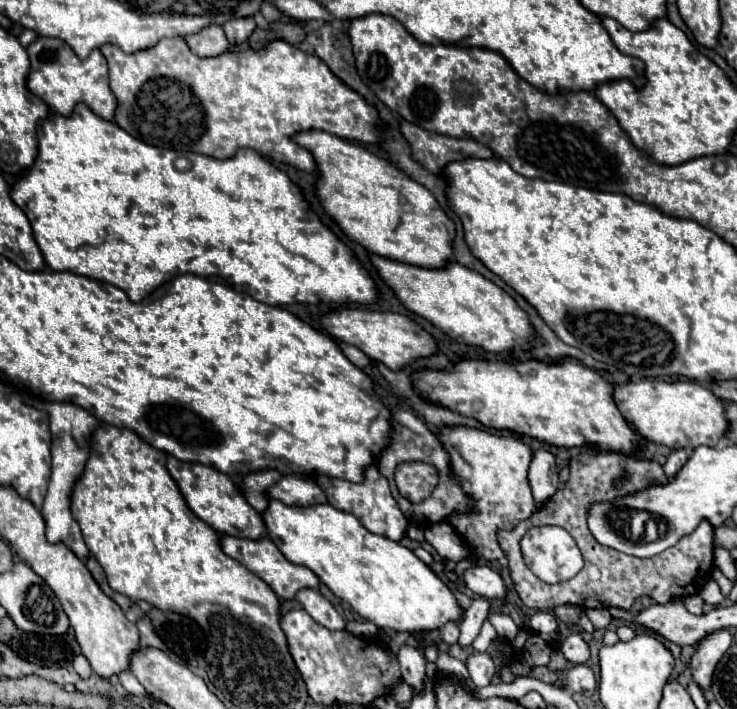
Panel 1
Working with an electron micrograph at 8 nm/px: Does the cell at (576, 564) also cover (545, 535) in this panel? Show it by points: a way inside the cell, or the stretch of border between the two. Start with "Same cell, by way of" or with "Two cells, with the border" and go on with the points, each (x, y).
Same cell, by way of (569, 555), (560, 545)

